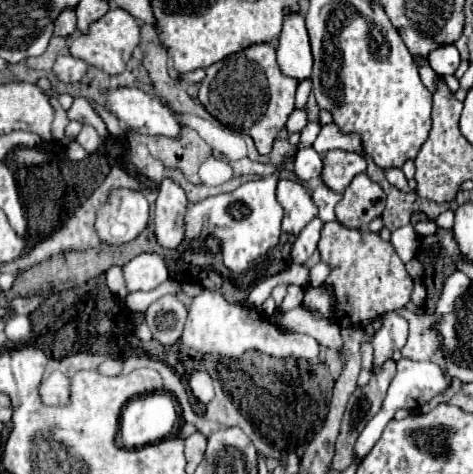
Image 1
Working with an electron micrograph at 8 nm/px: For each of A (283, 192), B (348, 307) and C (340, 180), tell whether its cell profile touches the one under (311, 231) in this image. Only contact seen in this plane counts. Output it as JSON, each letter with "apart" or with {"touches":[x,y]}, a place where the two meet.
{"A":{"touches":[305,226]},"B":{"touches":[319,235]},"C":"apart"}

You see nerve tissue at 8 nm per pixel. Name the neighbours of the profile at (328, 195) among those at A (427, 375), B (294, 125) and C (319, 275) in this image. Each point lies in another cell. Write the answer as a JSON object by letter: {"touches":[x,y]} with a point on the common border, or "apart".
{"A":"apart","B":"apart","C":"apart"}

